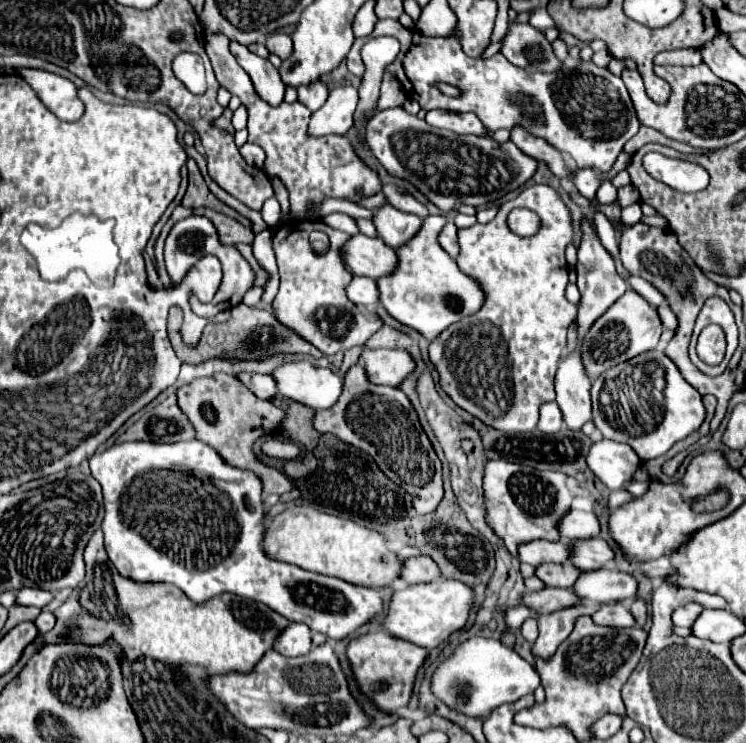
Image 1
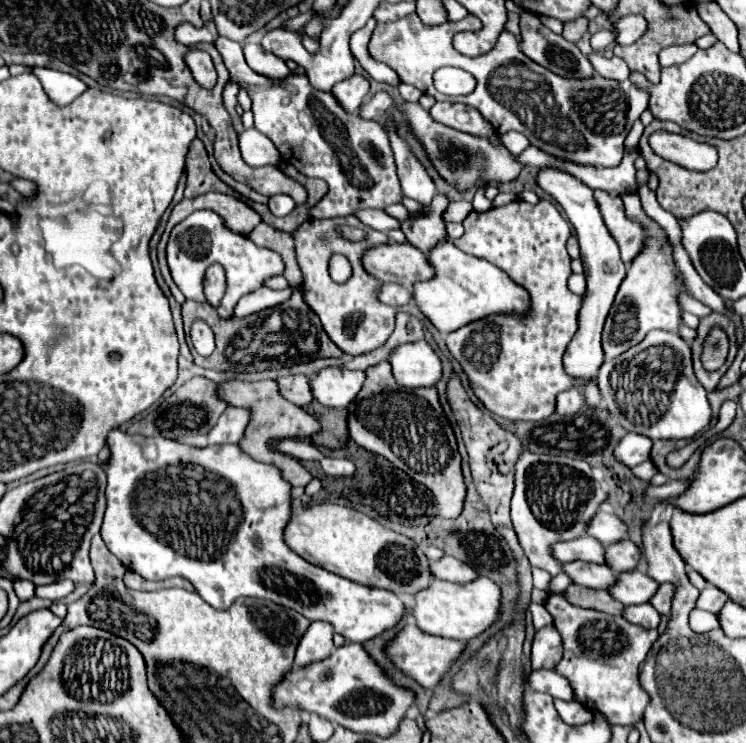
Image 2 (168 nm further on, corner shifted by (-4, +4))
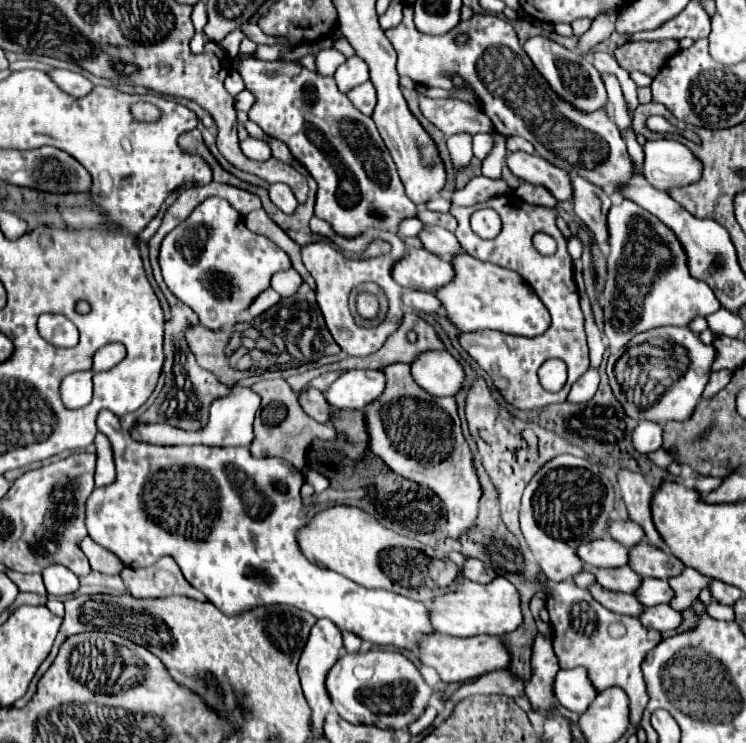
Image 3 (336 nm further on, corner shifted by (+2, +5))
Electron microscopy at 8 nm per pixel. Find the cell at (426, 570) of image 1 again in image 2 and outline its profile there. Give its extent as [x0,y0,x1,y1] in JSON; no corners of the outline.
[432,556,478,584]

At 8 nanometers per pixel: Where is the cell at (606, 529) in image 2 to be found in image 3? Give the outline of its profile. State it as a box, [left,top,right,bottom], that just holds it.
[606,521,644,547]

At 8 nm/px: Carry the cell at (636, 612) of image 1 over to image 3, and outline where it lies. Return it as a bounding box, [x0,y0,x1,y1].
[668,569,708,611]

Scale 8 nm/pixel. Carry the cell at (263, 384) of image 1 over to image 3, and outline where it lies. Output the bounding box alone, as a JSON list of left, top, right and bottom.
[298,389,330,423]

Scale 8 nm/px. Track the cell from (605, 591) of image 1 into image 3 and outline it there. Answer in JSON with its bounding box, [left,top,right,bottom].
[634,579,672,607]

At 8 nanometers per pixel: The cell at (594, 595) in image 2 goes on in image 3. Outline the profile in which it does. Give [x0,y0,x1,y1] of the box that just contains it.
[588,583,642,617]

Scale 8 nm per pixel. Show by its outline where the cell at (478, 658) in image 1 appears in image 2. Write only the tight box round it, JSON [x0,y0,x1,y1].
[526,670,574,702]

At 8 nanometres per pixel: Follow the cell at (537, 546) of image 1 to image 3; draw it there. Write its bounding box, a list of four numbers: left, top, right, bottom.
[578,537,628,567]

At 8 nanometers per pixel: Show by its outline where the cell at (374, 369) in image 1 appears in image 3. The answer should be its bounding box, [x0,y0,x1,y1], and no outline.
[410,351,462,395]

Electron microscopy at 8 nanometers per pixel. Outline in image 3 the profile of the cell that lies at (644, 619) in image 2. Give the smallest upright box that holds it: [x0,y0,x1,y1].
[638,605,682,631]

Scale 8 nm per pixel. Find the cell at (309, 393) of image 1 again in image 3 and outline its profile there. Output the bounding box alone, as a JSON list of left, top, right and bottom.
[326,369,384,409]

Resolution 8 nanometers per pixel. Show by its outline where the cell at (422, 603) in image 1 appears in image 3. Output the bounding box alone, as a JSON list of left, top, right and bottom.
[428,577,522,637]

